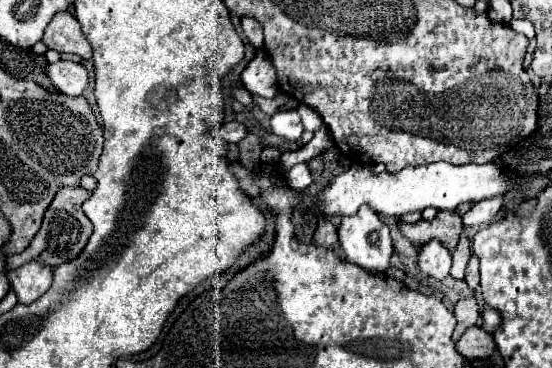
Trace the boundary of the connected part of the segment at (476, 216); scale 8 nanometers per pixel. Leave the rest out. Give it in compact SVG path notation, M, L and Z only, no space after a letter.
M502 196L474 202L472 208L462 218L464 226L486 226L486 224L492 224L496 214L498 214L498 210L502 208L502 202L504 202Z

